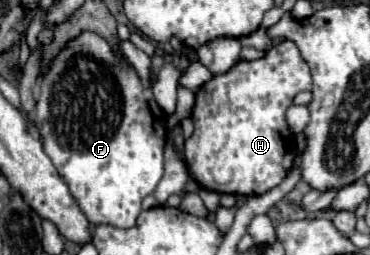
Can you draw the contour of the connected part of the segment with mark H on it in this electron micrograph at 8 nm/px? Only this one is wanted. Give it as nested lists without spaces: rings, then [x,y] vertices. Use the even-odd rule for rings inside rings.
[[[283,40],[279,44],[275,44],[263,58],[259,60],[241,60],[237,62],[231,70],[227,70],[225,74],[217,74],[213,76],[209,82],[205,82],[197,94],[195,94],[195,106],[193,106],[193,112],[191,112],[191,120],[193,120],[193,134],[191,138],[187,138],[185,142],[185,166],[189,170],[189,176],[201,186],[201,188],[207,188],[207,190],[213,190],[213,192],[219,192],[219,194],[235,194],[235,196],[259,196],[259,194],[265,194],[269,192],[271,188],[275,188],[285,176],[287,172],[291,170],[293,166],[293,158],[295,158],[295,152],[297,152],[297,146],[293,142],[293,134],[285,122],[285,110],[293,104],[293,98],[297,92],[303,92],[303,90],[309,90],[311,88],[311,72],[309,72],[309,66],[305,64],[301,52],[297,50],[297,46],[291,42],[291,40]]]

